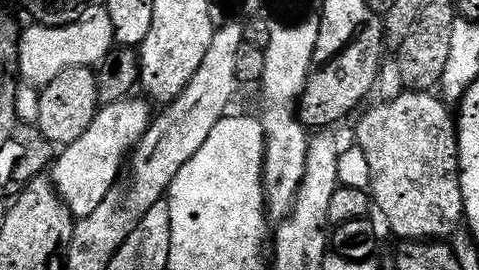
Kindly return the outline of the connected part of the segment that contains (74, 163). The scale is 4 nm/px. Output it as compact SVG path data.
M129 96L99 107L92 124L80 139L65 147L55 159L50 170L50 178L55 189L70 213L77 219L91 215L117 185L120 168L125 165L130 151L133 151L144 132L154 119L151 103L144 98Z

